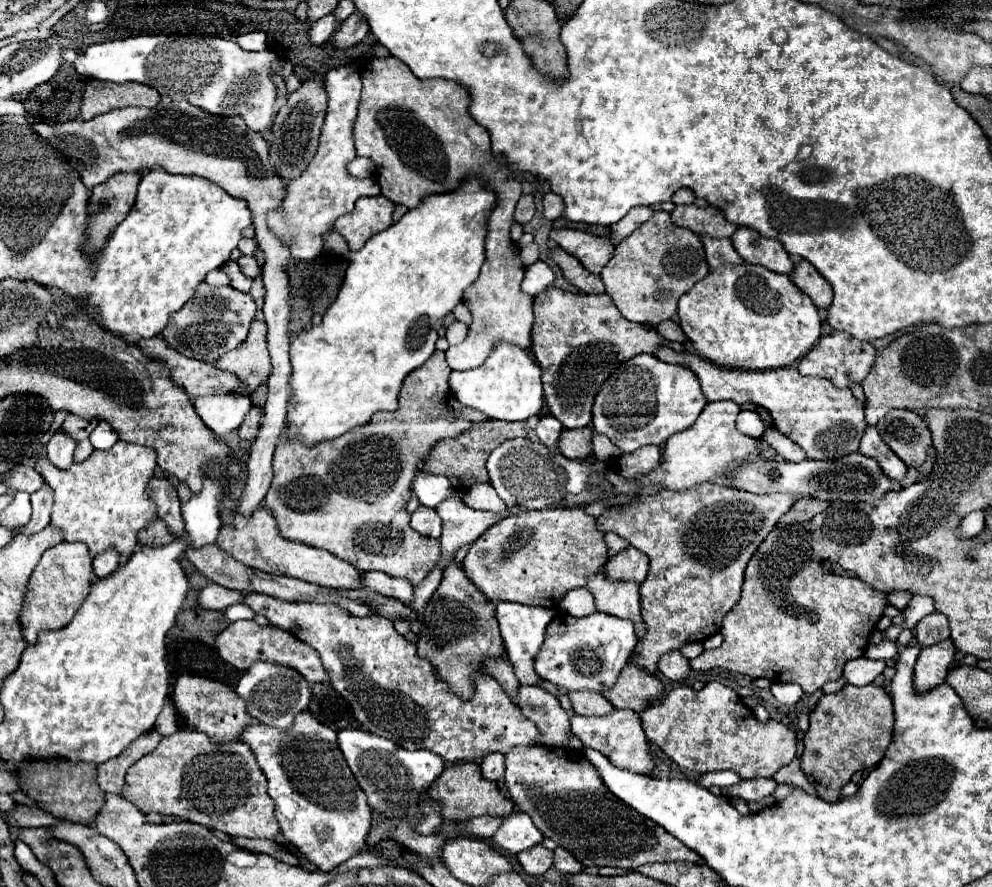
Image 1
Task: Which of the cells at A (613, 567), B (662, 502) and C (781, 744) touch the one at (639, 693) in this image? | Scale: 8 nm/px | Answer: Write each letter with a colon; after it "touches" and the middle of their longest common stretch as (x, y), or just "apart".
A: apart
B: touches (643, 667)
C: touches (652, 704)

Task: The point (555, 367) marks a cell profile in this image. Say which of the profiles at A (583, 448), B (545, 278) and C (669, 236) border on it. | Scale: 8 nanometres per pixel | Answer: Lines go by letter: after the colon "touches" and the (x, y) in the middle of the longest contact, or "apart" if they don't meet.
A: touches (576, 428)
B: touches (543, 290)
C: touches (624, 315)

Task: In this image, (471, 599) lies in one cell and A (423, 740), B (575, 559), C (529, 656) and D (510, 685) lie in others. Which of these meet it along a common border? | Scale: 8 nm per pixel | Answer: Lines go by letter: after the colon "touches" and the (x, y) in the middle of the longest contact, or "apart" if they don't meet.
A: touches (444, 681)
B: touches (476, 587)
C: touches (499, 629)
D: touches (491, 657)

